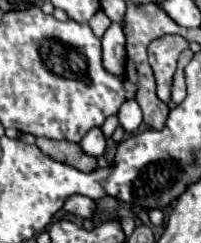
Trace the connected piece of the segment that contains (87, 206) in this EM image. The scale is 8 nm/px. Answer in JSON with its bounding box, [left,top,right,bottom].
[63,194,97,220]

